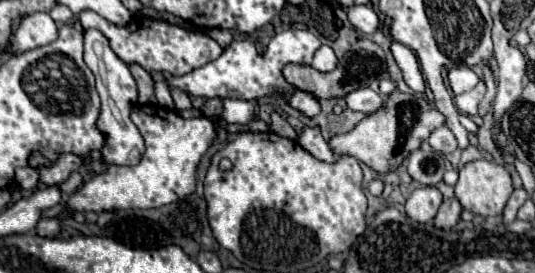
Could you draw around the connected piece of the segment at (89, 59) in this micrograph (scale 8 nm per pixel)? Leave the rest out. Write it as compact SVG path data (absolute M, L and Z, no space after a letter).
M88 29L86 35L86 47L84 47L84 61L96 75L96 87L102 99L102 113L98 119L98 129L108 135L108 141L102 149L102 157L106 163L116 165L136 165L142 159L144 153L144 139L136 125L130 121L130 111L136 105L136 81L128 69L128 65L112 51L108 37L96 29Z

